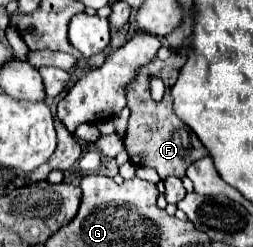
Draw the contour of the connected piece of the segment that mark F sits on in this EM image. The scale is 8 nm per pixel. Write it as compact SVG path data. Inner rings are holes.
M174 54L168 60L158 60L158 58L152 60L148 66L144 66L144 70L140 70L140 78L136 78L136 82L132 82L132 86L128 86L128 94L126 94L128 108L130 108L130 120L128 120L126 140L124 140L126 152L136 166L154 168L162 180L166 180L168 176L182 178L190 164L208 156L208 150L202 146L198 136L172 110L170 90L180 74L180 68L186 64L186 58L188 58L186 54ZM152 76L162 78L166 84L166 94L160 102L154 102L150 96L150 78Z

